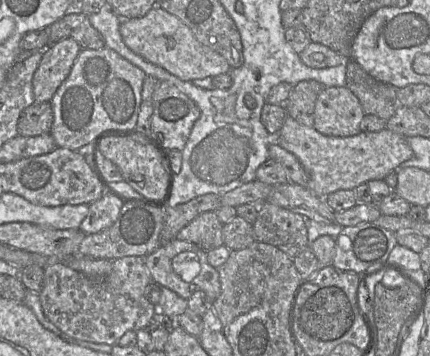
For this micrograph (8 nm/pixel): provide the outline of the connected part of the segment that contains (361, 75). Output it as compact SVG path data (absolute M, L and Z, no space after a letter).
M351 59L346 64L345 86L358 98L366 115L388 121L402 106L397 97L399 88L375 79Z

